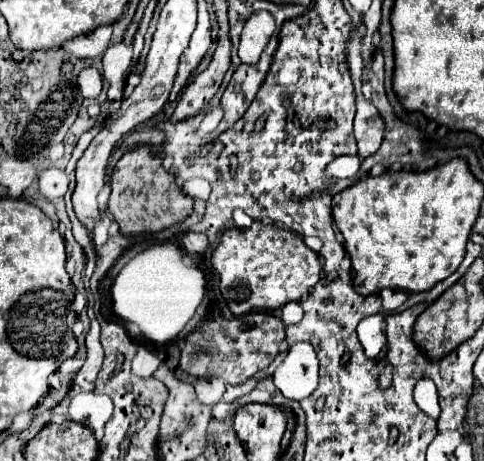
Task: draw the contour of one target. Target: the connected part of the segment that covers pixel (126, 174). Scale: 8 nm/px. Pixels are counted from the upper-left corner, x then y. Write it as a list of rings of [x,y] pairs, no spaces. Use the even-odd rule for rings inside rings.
[[[146,147],[128,151],[114,167],[108,211],[112,219],[120,225],[122,235],[156,233],[168,229],[174,223],[184,221],[192,213],[192,203],[194,201],[184,195],[182,187],[176,185],[174,175],[162,167],[160,155],[152,155],[152,151]]]

